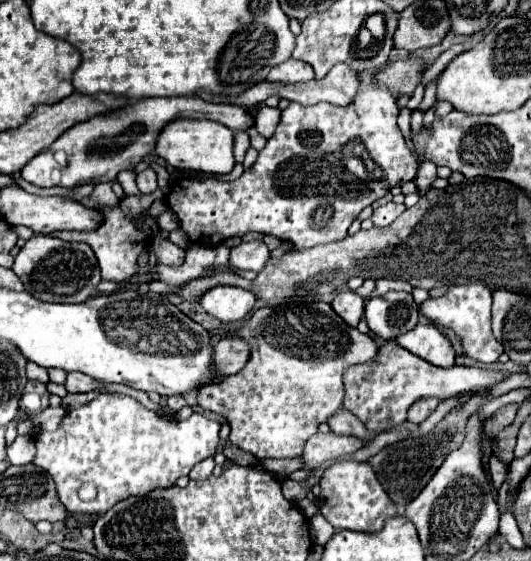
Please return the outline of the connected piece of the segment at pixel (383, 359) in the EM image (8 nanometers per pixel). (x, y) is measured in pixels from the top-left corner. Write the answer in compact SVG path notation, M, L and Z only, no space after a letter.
M387 341L383 347L379 347L375 359L371 363L355 365L345 371L345 399L343 407L349 409L355 417L363 421L363 425L371 433L387 431L387 423L405 423L409 407L425 397L437 397L447 399L457 393L469 393L477 387L493 387L507 379L507 373L479 369L479 367L463 367L453 365L449 369L435 367L421 357L409 353L407 349L399 347L395 341Z

